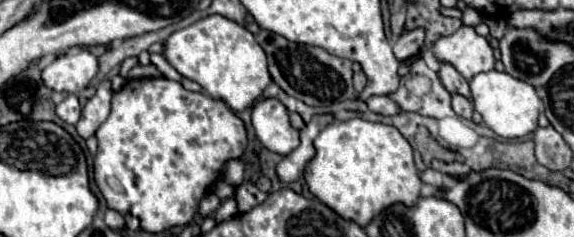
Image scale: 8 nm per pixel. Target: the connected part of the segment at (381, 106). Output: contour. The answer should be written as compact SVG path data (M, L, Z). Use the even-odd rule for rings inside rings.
M375 95L375 97L369 97L367 101L367 107L373 111L373 113L381 113L381 115L395 115L395 113L399 113L399 107L397 107L397 103L393 103L389 97L385 97L385 95Z

